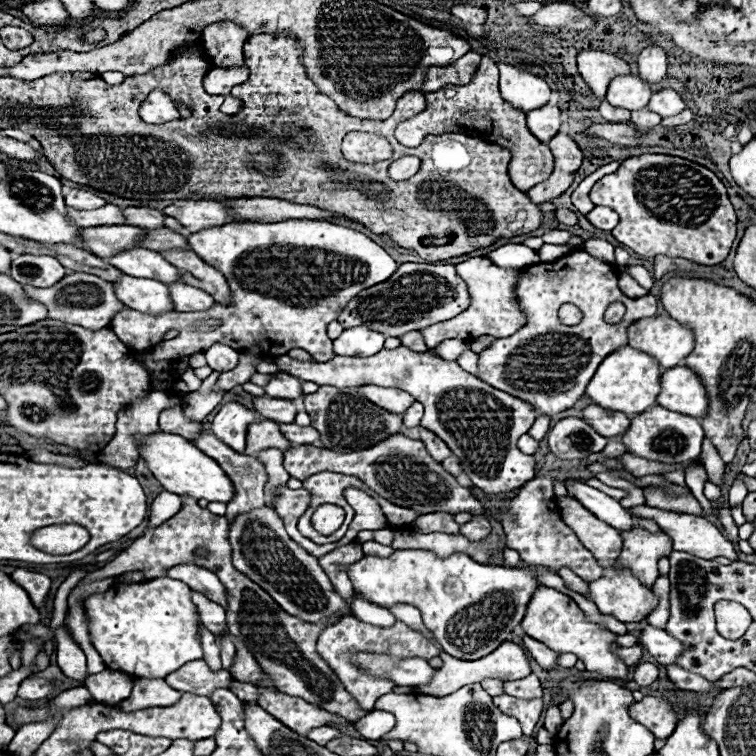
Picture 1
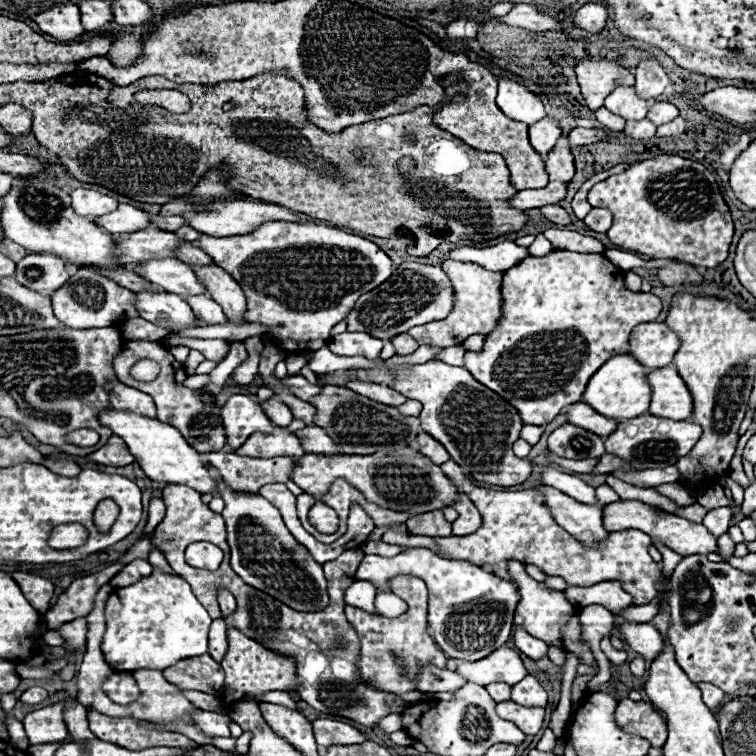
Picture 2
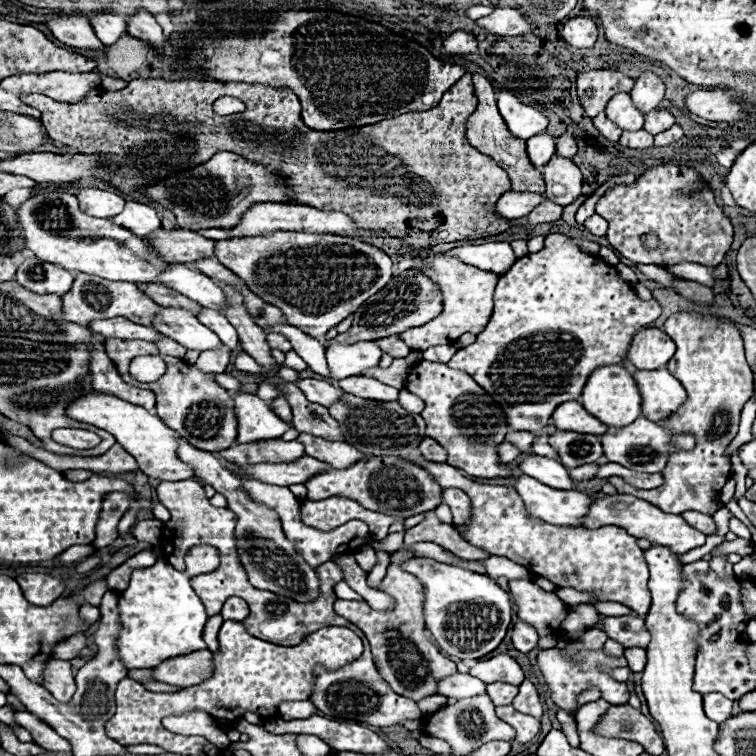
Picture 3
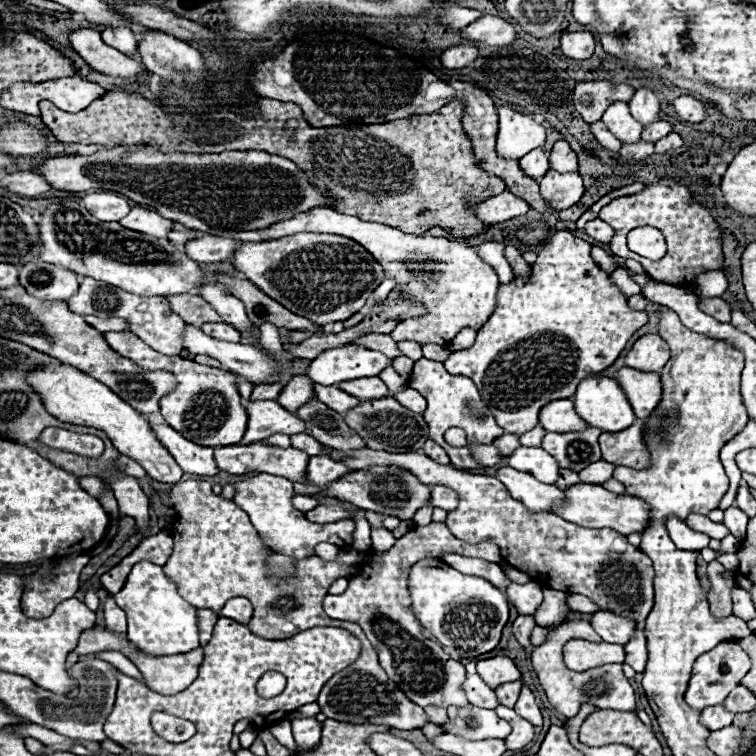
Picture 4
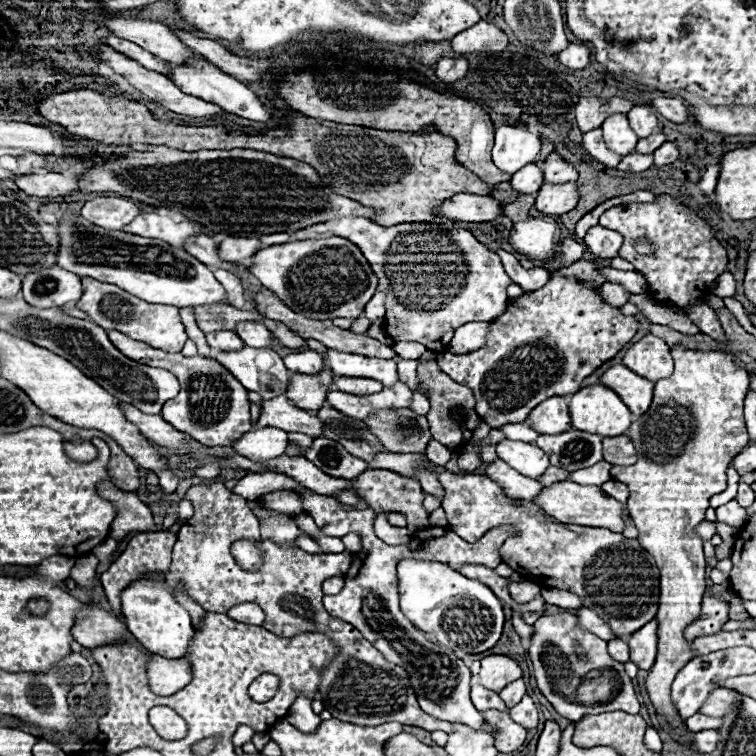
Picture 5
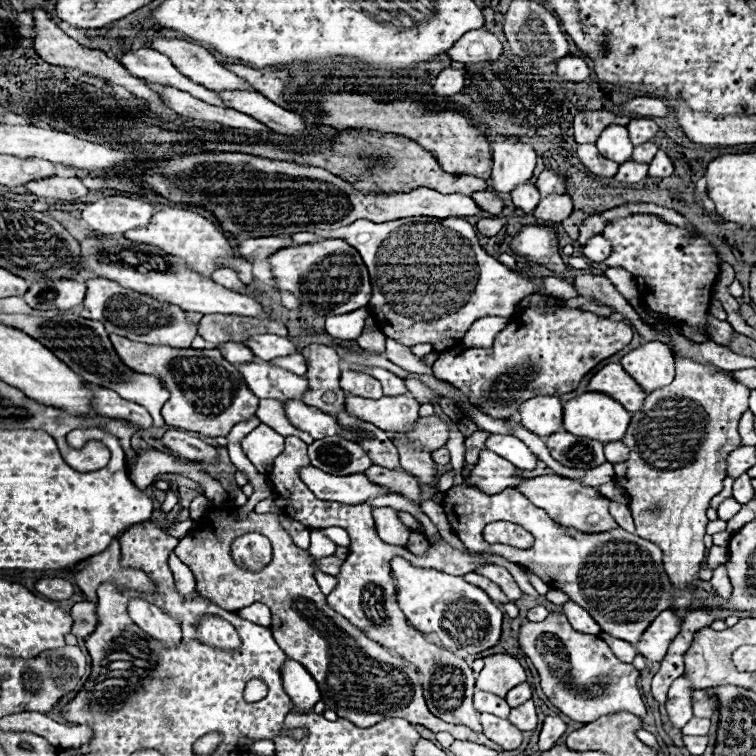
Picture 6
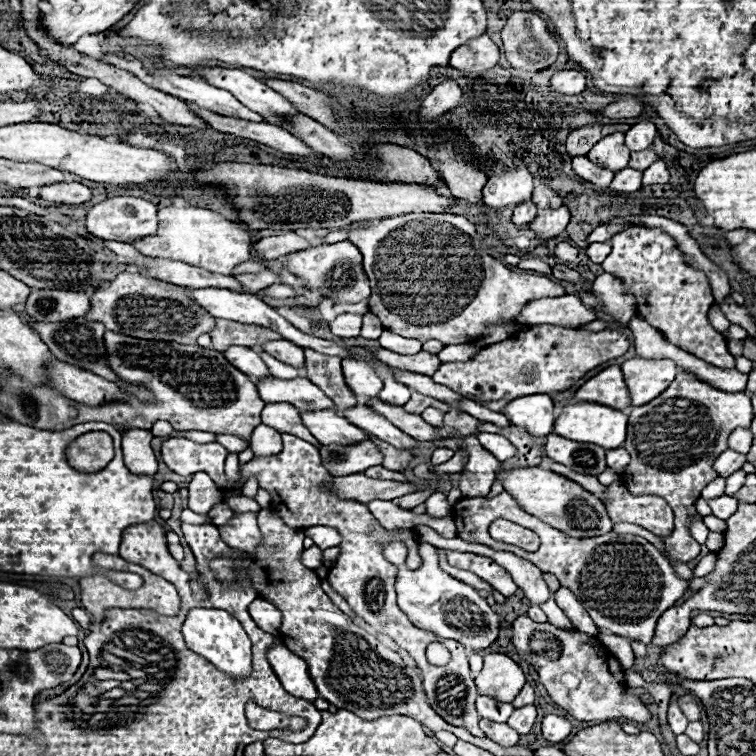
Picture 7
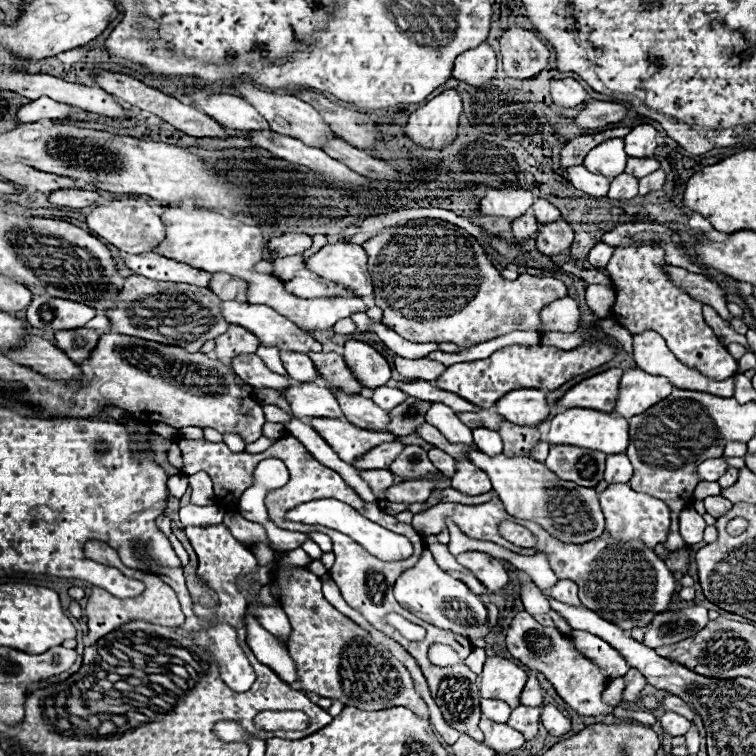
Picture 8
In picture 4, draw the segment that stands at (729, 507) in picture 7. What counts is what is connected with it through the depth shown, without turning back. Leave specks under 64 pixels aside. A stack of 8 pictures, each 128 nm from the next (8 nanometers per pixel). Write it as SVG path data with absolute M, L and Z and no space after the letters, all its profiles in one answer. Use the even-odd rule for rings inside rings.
M730 506L724 510L724 524L730 530L732 536L736 536L740 542L746 536L746 524L748 524L748 516L744 512L740 512L740 508Z

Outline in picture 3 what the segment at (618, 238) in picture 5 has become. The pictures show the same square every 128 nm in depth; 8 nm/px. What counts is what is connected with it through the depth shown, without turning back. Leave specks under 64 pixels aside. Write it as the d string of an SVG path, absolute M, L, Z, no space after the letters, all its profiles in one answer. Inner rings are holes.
M598 214L590 216L590 218L584 222L584 226L586 226L592 234L596 234L596 236L604 236L606 230L608 230L608 222L606 222L602 216L598 216Z

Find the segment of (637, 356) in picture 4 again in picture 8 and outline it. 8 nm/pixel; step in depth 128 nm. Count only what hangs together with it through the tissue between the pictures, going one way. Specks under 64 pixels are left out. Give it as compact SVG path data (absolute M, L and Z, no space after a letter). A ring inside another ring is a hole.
M640 368L624 370L618 390L616 414L622 418L636 416L638 412L646 412L646 408L654 406L658 400L664 400L674 390L674 384L664 376L648 374Z

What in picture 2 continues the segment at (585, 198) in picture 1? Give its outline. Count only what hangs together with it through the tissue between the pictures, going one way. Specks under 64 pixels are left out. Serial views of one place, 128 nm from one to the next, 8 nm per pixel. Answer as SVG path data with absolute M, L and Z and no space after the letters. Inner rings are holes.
M616 164L614 168L610 168L610 170L604 170L604 172L598 172L598 174L594 174L590 180L586 180L586 182L580 186L580 190L576 192L574 200L572 200L574 214L576 214L578 218L584 218L584 216L586 216L586 212L590 212L590 208L592 208L592 206L588 204L588 200L586 200L586 194L588 194L588 190L590 190L594 184L598 184L598 180L606 180L606 176L618 174L618 172L622 172L624 168L628 168L628 164Z

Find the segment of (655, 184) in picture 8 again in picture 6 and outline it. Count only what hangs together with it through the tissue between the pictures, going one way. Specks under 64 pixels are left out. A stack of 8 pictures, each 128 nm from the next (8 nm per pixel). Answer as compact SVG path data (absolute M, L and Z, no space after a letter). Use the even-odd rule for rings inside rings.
M658 150L658 154L654 156L654 160L650 162L650 170L648 176L656 176L656 178L666 178L674 172L672 160L668 158L668 154L664 150Z

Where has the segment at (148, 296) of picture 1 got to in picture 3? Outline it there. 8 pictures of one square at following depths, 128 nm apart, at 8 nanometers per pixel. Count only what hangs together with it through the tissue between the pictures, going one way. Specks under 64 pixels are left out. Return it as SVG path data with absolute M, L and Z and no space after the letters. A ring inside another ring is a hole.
M162 308L152 318L152 326L188 350L204 352L222 344L214 332L202 326L198 318L184 308Z

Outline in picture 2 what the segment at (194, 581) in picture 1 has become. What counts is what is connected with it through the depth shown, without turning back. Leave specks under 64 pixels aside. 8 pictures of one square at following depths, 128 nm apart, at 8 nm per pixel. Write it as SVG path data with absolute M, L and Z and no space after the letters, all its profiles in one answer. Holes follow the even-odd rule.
M152 552L150 554L150 558L148 558L148 562L156 568L156 570L160 570L160 572L168 572L168 574L176 574L172 568L170 568L170 564L168 564L168 560L160 554L160 552ZM224 588L218 590L218 602L220 602L220 608L222 608L222 614L224 616L228 616L228 614L232 614L236 610L234 596L228 590L224 590Z

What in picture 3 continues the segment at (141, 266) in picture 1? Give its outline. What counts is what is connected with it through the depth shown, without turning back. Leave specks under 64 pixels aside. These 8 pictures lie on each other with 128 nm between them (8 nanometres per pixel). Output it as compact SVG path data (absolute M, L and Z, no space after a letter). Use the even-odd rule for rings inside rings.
M168 264L168 268L160 272L160 282L206 308L222 310L226 304L224 292L214 284L212 278L190 270L184 264Z

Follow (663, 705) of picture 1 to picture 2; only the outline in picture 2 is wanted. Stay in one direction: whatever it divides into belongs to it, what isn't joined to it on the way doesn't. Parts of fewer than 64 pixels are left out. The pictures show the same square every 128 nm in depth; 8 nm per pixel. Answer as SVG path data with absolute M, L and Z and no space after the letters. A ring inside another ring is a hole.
M624 698L616 708L616 722L624 732L634 732L650 740L652 746L664 746L668 726L660 712L650 702L634 702Z

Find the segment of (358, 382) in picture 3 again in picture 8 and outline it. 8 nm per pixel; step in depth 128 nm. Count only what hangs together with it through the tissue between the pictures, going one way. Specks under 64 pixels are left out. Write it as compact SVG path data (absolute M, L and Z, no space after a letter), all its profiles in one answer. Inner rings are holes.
M348 340L344 344L344 360L354 374L356 380L364 384L364 388L378 388L390 380L390 366L374 348L364 342Z

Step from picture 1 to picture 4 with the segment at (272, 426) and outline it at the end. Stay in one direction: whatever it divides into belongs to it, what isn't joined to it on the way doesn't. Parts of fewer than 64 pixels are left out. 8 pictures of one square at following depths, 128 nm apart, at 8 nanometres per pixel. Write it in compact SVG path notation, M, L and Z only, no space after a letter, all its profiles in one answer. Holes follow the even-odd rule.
M248 444L248 446L222 446L214 450L214 460L220 470L230 474L266 472L274 476L284 476L292 482L306 484L302 476L306 474L308 456L298 448L276 448L270 444Z

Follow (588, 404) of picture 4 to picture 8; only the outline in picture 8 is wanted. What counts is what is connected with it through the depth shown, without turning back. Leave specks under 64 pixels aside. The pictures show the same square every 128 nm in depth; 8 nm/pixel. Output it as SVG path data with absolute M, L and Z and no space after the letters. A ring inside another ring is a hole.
M568 408L550 420L548 442L600 450L606 454L618 454L618 452L624 452L628 446L628 422L626 422L626 418L622 418L614 412L608 414L608 412L592 410L592 408Z

